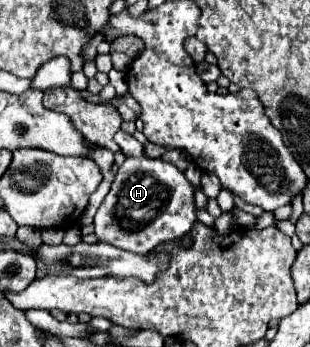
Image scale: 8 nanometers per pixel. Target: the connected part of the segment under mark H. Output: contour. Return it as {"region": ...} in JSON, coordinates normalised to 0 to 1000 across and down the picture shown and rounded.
{"region":[[[410,452],[365,516],[358,550],[313,602],[306,677],[319,695],[403,723],[481,729],[526,695],[571,689],[610,706],[610,666],[629,637],[623,539],[565,476],[519,458]]]}

